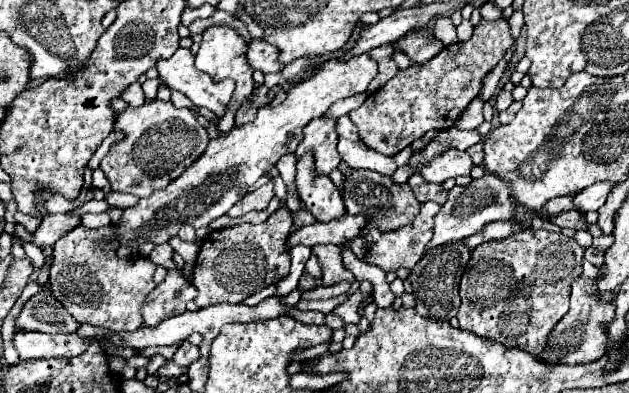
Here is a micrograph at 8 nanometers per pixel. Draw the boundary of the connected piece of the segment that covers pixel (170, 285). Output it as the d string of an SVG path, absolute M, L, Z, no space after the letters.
M169 269L163 283L159 283L141 305L143 323L157 325L165 317L185 311L185 305L197 297L197 289L189 285L181 271Z

